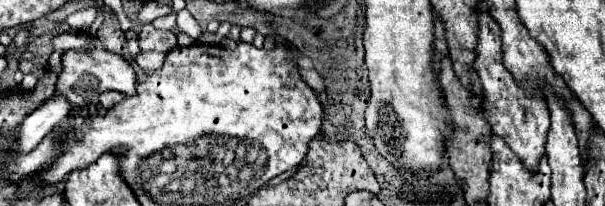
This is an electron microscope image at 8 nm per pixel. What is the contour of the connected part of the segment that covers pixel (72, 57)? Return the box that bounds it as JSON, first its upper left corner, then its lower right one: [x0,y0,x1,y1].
[57,49,137,109]

